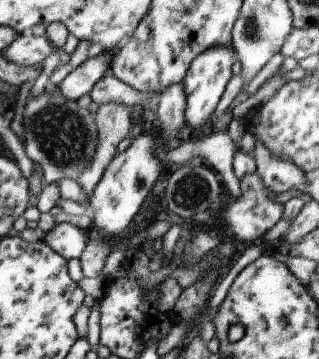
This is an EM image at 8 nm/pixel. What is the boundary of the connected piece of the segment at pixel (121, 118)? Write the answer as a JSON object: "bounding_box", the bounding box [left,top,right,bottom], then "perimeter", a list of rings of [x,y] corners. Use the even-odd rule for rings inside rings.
{"bounding_box":[78,102,133,203],"perimeter":[[[110,102],[100,104],[95,122],[98,132],[98,146],[92,164],[80,174],[78,184],[84,190],[84,203],[94,192],[96,184],[100,182],[106,167],[112,158],[118,154],[116,146],[128,136],[133,122],[130,120],[129,107],[122,103]]]}

